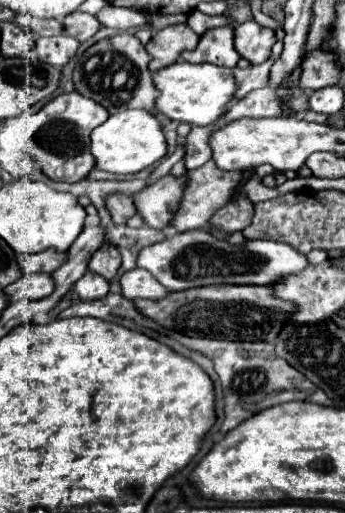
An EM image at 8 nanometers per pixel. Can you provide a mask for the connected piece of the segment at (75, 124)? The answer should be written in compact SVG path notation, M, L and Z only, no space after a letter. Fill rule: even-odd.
M78 91L58 95L32 117L32 143L28 151L40 165L44 175L50 177L52 181L64 183L82 181L96 165L96 159L90 153L90 133L106 119L108 119L106 109L96 101L82 97Z

